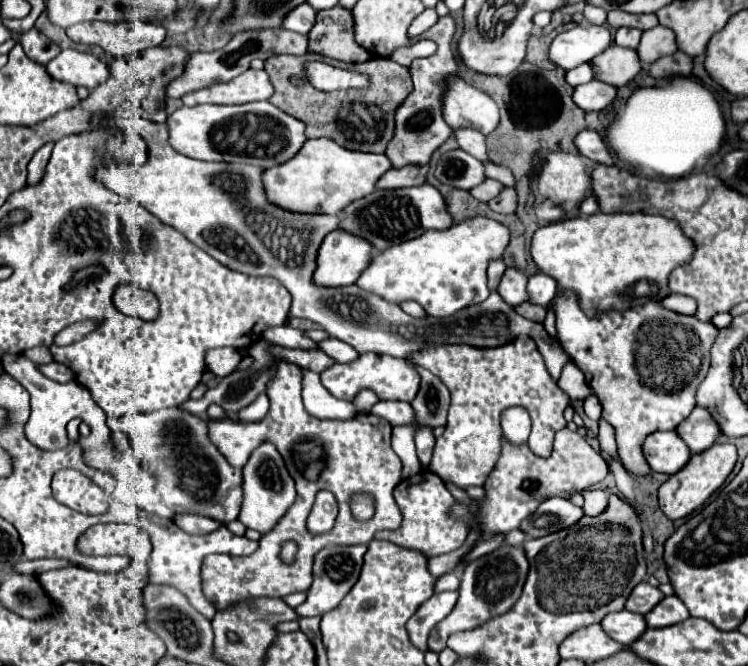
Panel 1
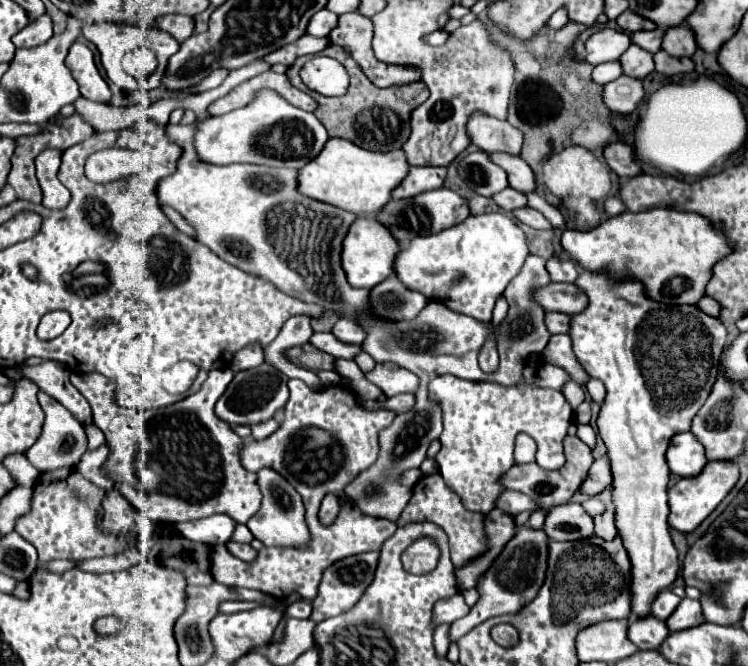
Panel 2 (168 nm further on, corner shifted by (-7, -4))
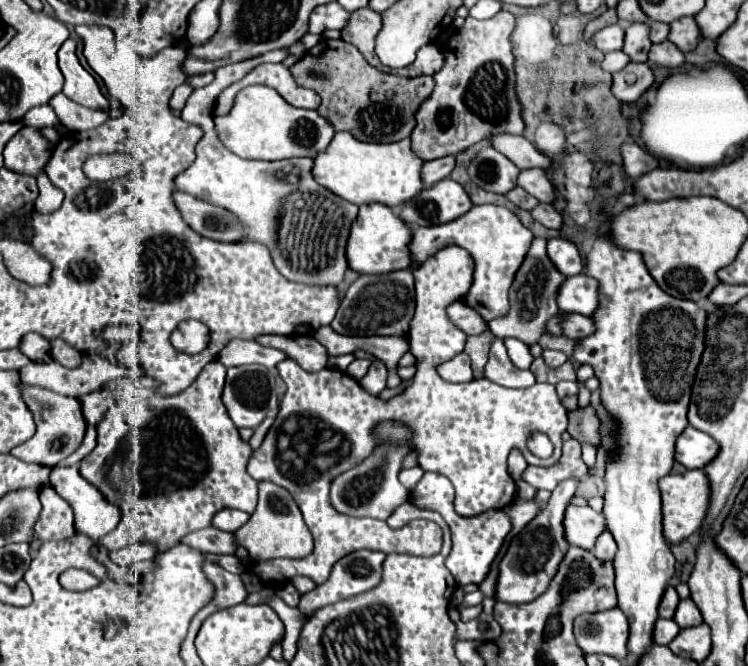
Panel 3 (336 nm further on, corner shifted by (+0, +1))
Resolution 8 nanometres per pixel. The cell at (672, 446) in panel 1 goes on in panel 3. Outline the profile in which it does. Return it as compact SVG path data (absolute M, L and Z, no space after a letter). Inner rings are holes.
M688 426L678 436L674 458L686 468L704 468L716 456L716 452L718 452L718 446L708 434Z

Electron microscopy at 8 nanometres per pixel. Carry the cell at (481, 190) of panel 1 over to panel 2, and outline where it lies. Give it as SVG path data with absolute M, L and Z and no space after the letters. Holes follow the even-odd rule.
M507 187L503 193L497 193L493 197L493 201L505 209L505 211L515 211L515 209L521 209L521 207L527 207L527 197L523 193L517 193L513 191L511 187Z

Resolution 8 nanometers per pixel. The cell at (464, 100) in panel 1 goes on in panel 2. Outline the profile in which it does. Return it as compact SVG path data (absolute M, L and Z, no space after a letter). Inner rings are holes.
M477 113L473 115L473 119L469 119L467 131L473 139L473 145L481 147L485 153L521 153L523 133L509 125L507 121L499 121L489 115Z

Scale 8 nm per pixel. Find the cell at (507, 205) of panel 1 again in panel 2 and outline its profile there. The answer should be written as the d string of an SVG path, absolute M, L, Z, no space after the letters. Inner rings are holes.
M523 207L523 209L513 211L513 215L515 215L521 223L525 223L525 225L529 225L529 227L535 227L535 229L551 229L551 223L549 223L537 209Z

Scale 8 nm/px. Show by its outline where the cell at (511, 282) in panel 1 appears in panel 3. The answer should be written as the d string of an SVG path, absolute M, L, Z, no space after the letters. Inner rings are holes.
M586 274L570 276L558 290L560 312L578 312L590 316L598 306L598 282Z

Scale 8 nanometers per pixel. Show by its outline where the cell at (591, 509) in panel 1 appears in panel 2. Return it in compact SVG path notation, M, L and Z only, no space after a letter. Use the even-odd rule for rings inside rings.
M605 511L595 517L595 535L601 537L603 541L613 541L617 537L615 521L613 521L613 511Z

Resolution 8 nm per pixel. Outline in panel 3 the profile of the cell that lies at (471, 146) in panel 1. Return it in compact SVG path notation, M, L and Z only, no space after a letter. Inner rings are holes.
M538 168L520 170L518 186L524 188L528 194L532 194L538 202L550 204L554 200L554 186L550 184L550 180L548 180L544 170L538 170Z

